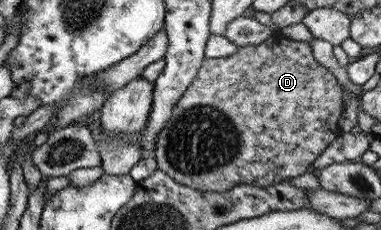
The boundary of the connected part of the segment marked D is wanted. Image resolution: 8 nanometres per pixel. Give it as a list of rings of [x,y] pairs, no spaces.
[[[279,33],[271,34],[264,42],[257,45],[244,45],[238,47],[231,55],[220,58],[202,59],[198,67],[196,76],[192,82],[184,89],[181,97],[172,107],[168,120],[158,131],[156,142],[154,142],[153,158],[157,163],[157,170],[168,174],[174,182],[183,186],[188,186],[198,192],[218,192],[231,190],[237,185],[250,185],[258,188],[267,188],[277,183],[282,183],[286,179],[291,179],[302,175],[307,171],[312,162],[316,159],[339,135],[342,134],[338,127],[338,118],[343,111],[344,102],[342,100],[341,86],[338,85],[332,72],[320,65],[312,57],[309,42],[293,41]]]

